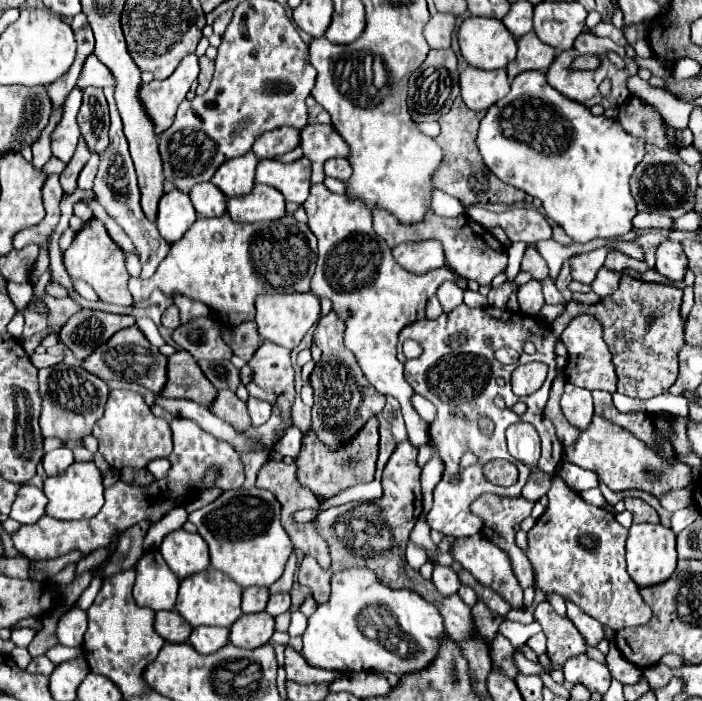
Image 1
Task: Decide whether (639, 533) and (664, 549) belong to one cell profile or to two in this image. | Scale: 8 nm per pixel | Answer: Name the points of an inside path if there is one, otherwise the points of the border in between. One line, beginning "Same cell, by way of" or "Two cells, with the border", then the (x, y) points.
Same cell, by way of (650, 546)

